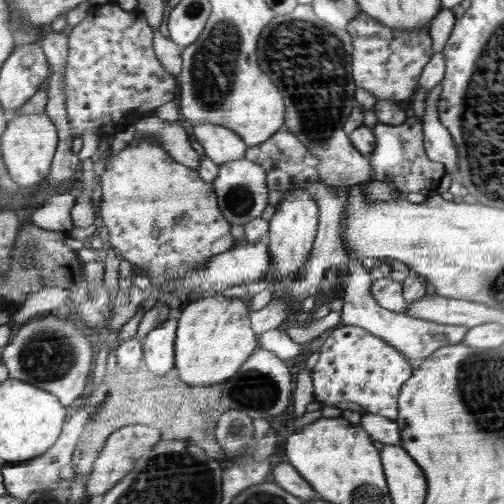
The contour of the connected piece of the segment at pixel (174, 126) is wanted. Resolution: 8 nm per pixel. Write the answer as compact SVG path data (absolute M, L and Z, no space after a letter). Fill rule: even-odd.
M149 115L148 118L142 118L134 125L138 132L143 132L143 138L154 140L178 164L192 168L198 173L201 156L190 145L188 134L181 120L166 122L166 120L160 120L156 115Z

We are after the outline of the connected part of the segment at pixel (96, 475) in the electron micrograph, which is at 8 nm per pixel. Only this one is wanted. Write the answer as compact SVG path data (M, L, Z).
M132 424L132 426L123 426L118 428L113 433L108 435L106 443L98 457L92 463L91 472L85 476L85 494L88 498L92 497L98 500L106 494L108 490L114 488L120 480L127 476L127 474L138 464L138 460L143 454L146 454L158 444L160 440L160 430L152 428L152 426L142 426L142 424Z

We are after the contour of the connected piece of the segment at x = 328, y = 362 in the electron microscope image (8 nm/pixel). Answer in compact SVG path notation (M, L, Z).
M338 326L328 338L320 341L320 356L314 365L312 382L315 400L327 406L354 402L366 413L395 420L398 416L398 394L412 376L411 363L382 338L358 326Z

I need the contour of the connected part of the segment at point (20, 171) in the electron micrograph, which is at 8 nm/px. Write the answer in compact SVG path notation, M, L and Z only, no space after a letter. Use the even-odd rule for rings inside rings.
M45 113L18 116L12 119L1 140L4 163L12 176L12 183L19 188L31 187L48 178L52 161L59 146L58 127Z

